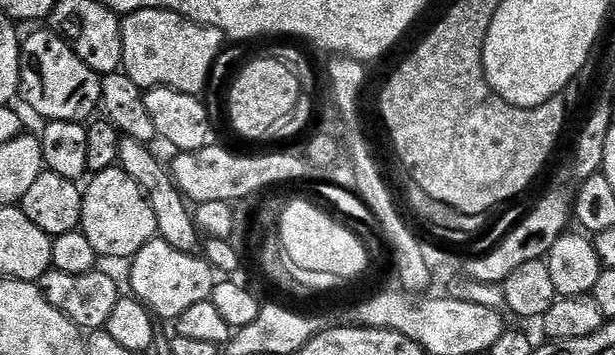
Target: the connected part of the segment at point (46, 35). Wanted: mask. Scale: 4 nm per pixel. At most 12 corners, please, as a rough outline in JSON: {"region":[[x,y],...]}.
{"region":[[50,28],[21,42],[19,84],[47,122],[86,123],[102,77]]}

